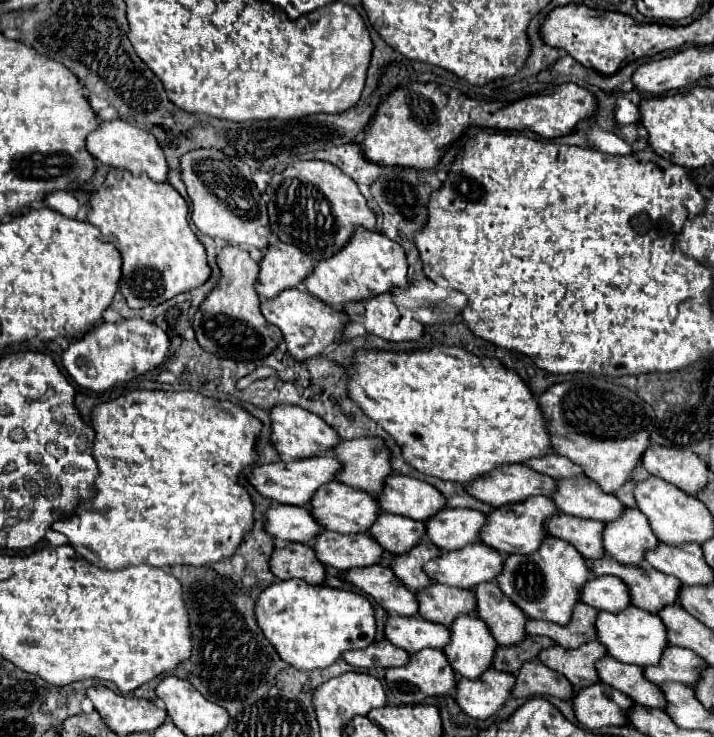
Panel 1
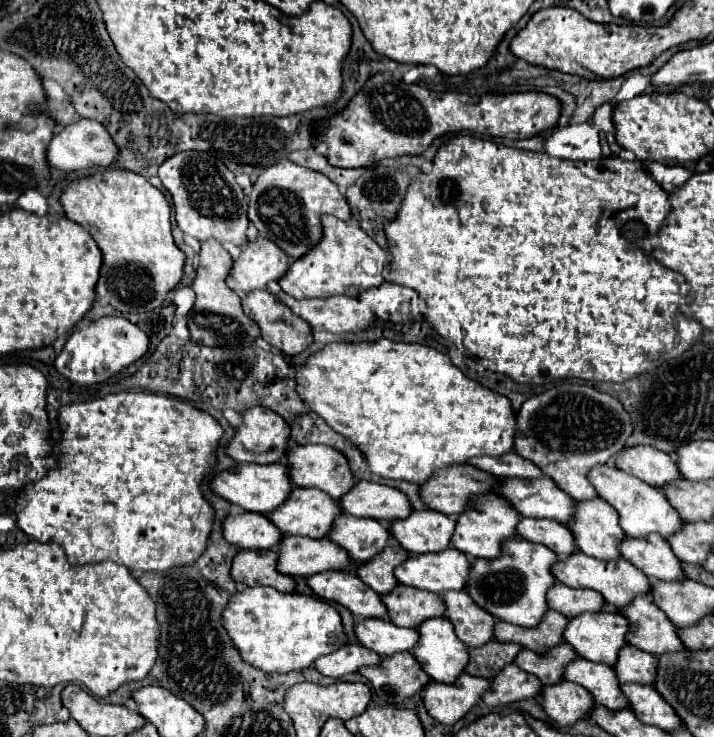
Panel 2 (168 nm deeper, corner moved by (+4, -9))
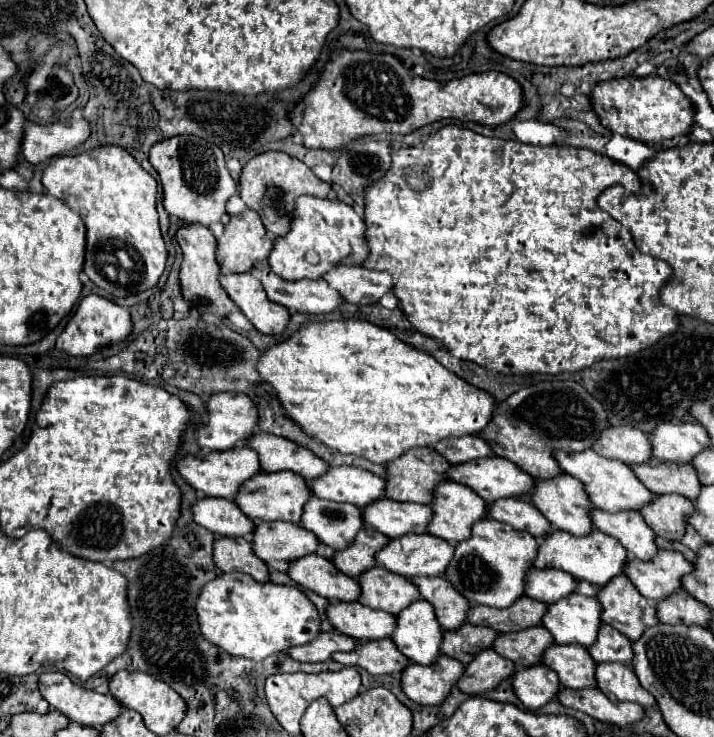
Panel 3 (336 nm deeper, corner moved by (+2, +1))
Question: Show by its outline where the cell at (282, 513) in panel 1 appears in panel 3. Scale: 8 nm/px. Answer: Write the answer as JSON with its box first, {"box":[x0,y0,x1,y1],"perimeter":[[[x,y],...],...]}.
{"box":[193,498,255,538],"perimeter":[[[201,498],[193,504],[193,518],[197,524],[209,528],[219,536],[251,538],[255,522],[241,512],[241,508],[225,498]]]}

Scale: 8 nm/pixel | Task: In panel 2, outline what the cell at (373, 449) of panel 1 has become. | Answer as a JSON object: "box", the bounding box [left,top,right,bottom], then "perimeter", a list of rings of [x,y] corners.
{"box":[287,446,355,500],"perimeter":[[[289,446],[287,448],[287,468],[289,468],[289,478],[295,486],[313,486],[319,488],[323,492],[327,492],[331,498],[339,500],[339,494],[345,494],[351,490],[351,486],[355,484],[355,478],[349,470],[349,462],[347,458],[329,448],[329,446]]]}

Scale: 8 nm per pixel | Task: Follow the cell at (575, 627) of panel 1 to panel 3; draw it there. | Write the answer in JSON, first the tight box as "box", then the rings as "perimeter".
{"box":[467,596,547,632],"perimeter":[[[523,596],[513,604],[513,608],[497,610],[491,606],[473,606],[467,620],[475,626],[487,626],[495,632],[521,632],[531,626],[539,626],[545,616],[547,606],[539,600],[533,600],[529,596]]]}

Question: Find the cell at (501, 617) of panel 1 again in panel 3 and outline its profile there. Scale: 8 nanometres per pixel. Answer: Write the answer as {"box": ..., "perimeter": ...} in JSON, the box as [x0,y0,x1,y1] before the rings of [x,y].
{"box":[411,576,471,630],"perimeter":[[[419,576],[411,578],[419,586],[421,596],[435,608],[437,620],[445,630],[457,630],[467,622],[471,602],[461,596],[447,578],[429,578]]]}

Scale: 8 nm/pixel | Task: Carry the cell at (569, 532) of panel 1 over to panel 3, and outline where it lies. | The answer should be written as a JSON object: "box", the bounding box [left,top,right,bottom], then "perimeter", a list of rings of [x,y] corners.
{"box":[489,500,551,538],"perimeter":[[[499,500],[497,504],[489,504],[489,516],[505,522],[517,530],[529,530],[533,536],[537,538],[545,538],[551,532],[551,522],[531,504],[531,502],[523,502],[523,500]]]}

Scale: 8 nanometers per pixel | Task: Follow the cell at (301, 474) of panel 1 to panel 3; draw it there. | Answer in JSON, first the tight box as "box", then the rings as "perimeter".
{"box":[177,448,261,500],"perimeter":[[[237,448],[237,452],[199,452],[195,456],[185,456],[177,464],[181,476],[203,496],[235,500],[239,488],[253,476],[261,474],[261,462],[253,448]]]}

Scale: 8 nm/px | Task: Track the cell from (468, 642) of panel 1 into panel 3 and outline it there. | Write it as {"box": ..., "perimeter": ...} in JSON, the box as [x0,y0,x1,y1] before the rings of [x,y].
{"box":[391,600,445,664],"perimeter":[[[425,600],[413,602],[397,614],[397,630],[391,640],[415,664],[435,664],[441,656],[445,630],[439,624],[433,606]]]}

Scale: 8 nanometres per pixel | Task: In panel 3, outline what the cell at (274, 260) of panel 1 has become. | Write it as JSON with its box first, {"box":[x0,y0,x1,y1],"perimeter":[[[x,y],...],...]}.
{"box":[217,210,273,272],"perimeter":[[[247,210],[231,216],[225,226],[225,234],[217,240],[217,262],[223,272],[249,272],[255,262],[265,262],[269,258],[273,244],[261,216]]]}

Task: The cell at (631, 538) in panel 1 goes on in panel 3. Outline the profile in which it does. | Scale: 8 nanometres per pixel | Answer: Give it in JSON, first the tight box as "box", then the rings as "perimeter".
{"box":[531,474,595,536],"perimeter":[[[563,474],[553,480],[537,480],[537,492],[533,492],[531,502],[543,512],[543,516],[547,516],[547,520],[551,520],[553,528],[565,530],[575,536],[589,536],[595,528],[593,520],[591,520],[591,512],[593,512],[591,498],[589,498],[585,486],[581,484],[581,480],[577,480],[569,474]]]}

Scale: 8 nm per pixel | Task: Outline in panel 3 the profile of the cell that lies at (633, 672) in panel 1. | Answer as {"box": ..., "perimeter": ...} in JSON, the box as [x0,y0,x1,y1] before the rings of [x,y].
{"box":[543,644,597,690],"perimeter":[[[567,644],[567,646],[551,646],[543,656],[543,664],[549,666],[559,674],[559,680],[565,688],[583,690],[583,688],[597,688],[595,670],[597,664],[593,662],[589,650],[581,644]]]}

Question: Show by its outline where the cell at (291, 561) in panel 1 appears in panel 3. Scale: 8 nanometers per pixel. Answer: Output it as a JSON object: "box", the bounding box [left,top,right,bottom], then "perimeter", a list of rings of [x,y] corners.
{"box":[213,536,269,582],"perimeter":[[[219,536],[213,546],[213,560],[223,572],[245,572],[259,582],[269,582],[269,568],[253,552],[253,544],[245,538]]]}

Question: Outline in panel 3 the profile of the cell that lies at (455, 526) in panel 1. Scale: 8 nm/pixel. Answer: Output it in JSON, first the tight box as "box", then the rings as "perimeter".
{"box":[365,498,433,540],"perimeter":[[[391,498],[377,500],[377,504],[373,504],[373,508],[365,510],[365,522],[371,524],[373,528],[377,528],[379,532],[383,532],[385,536],[389,536],[391,540],[397,536],[405,536],[405,534],[425,534],[431,518],[433,518],[431,506],[415,504],[415,502],[397,502]]]}

